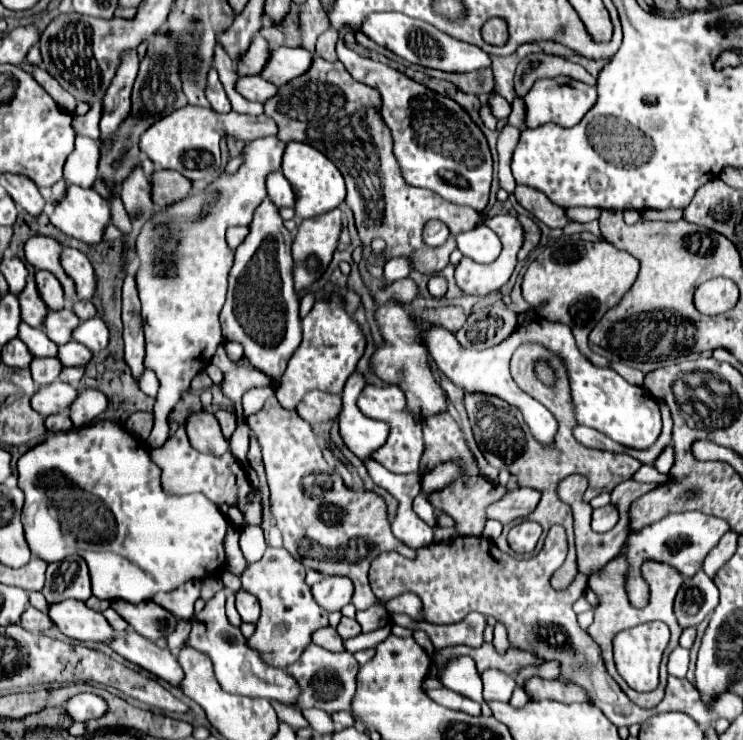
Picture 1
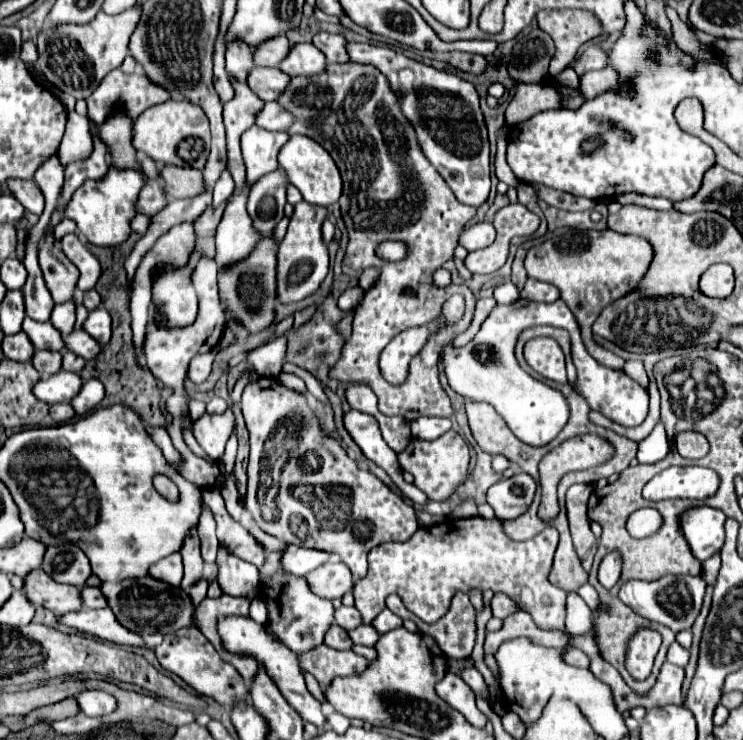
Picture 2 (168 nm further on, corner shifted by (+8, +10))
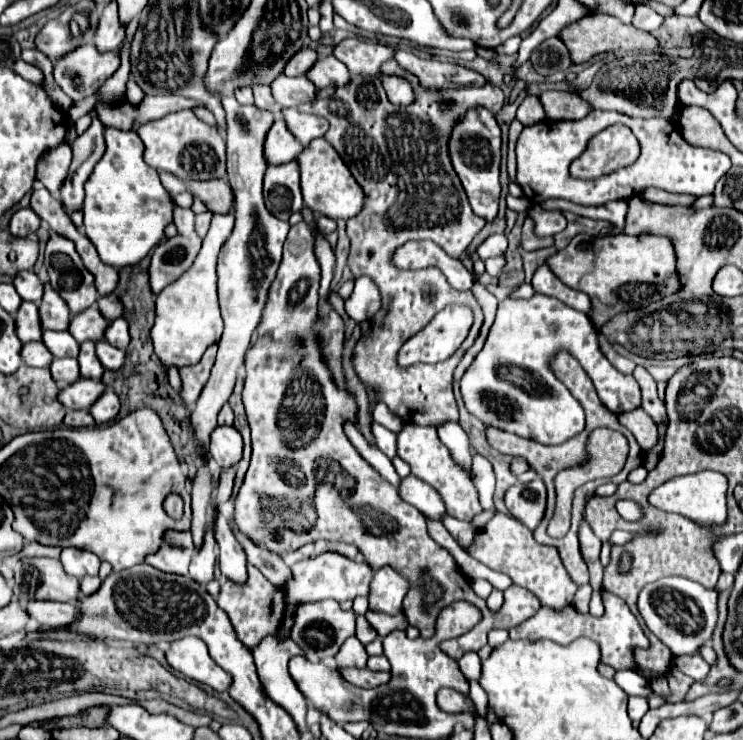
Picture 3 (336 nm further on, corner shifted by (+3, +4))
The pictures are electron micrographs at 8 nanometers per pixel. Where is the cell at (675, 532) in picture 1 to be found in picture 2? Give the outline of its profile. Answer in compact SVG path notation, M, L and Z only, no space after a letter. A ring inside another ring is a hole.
M692 506L680 516L682 534L692 554L702 562L724 544L724 512L710 506Z

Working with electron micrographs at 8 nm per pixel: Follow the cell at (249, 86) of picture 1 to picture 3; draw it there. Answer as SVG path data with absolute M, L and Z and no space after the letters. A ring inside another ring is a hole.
M281 74L281 78L273 80L271 90L273 90L273 98L283 108L297 108L303 102L311 102L313 94L317 92L317 88L313 86L313 82L309 82L307 76L289 78L285 74Z

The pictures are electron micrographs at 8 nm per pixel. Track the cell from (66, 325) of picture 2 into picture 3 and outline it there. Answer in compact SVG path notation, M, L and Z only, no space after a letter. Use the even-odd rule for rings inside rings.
M93 304L91 308L73 316L69 332L73 334L73 338L77 342L85 342L85 340L95 340L97 342L97 340L103 340L107 326L109 326L109 322L103 318L97 304Z

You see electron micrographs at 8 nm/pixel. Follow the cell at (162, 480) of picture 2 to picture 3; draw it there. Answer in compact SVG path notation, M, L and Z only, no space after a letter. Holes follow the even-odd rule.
M171 494L167 500L165 500L165 512L171 516L171 518L181 518L181 512L183 512L183 502L177 494Z

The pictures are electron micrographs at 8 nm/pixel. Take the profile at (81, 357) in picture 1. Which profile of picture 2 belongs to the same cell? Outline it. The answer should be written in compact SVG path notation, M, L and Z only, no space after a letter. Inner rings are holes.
M74 330L72 334L64 336L64 348L82 356L84 360L92 360L100 352L100 344L84 330Z

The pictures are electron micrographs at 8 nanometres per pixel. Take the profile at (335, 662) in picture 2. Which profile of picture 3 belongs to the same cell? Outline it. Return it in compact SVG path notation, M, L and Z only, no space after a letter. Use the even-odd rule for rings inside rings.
M343 668L341 674L343 674L345 680L353 682L359 688L377 688L377 686L383 686L385 682L389 682L389 678L391 678L389 672L373 672L369 668L363 668L363 670Z

